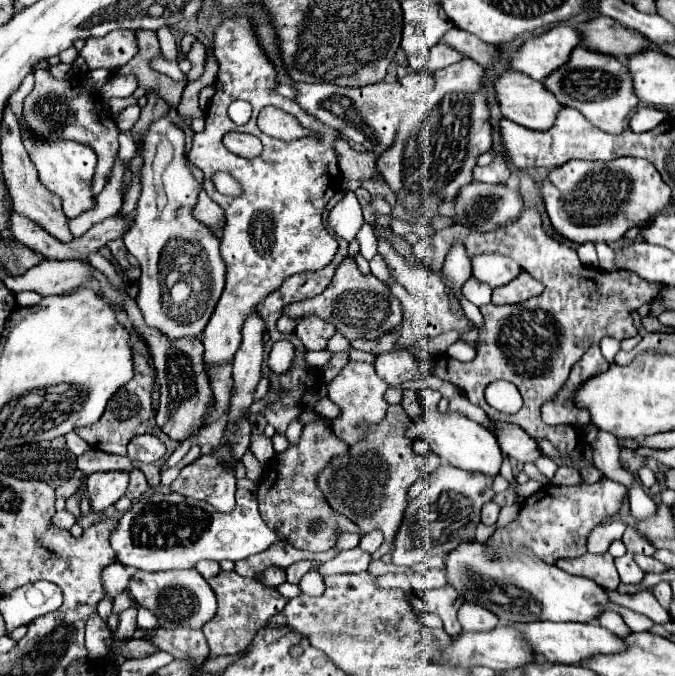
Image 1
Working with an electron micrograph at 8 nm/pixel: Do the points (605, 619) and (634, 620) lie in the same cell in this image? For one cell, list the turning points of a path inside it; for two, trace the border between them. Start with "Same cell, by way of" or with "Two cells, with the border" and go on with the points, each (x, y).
Two cells, with the border (606, 611), (618, 612), (624, 619), (624, 622), (632, 629), (632, 632)

